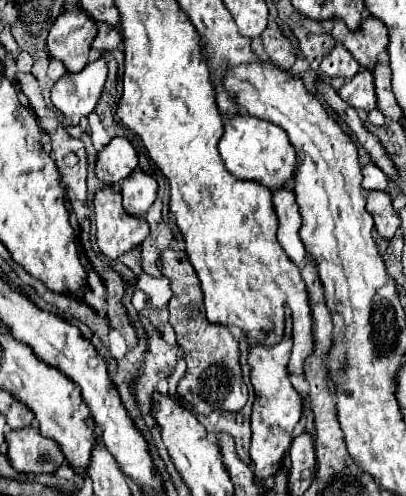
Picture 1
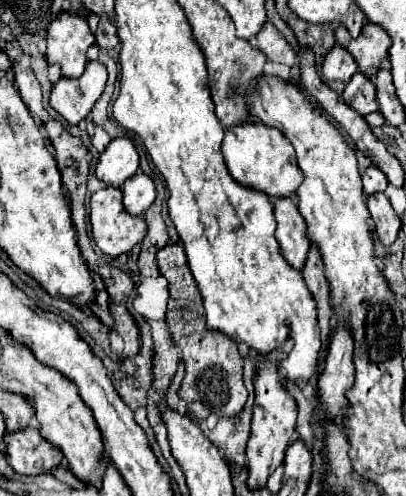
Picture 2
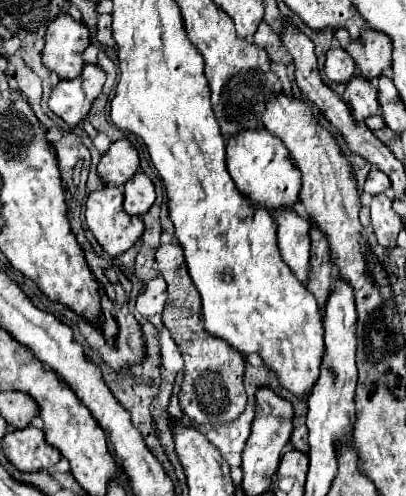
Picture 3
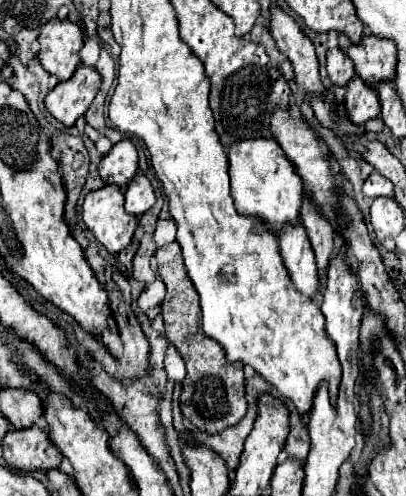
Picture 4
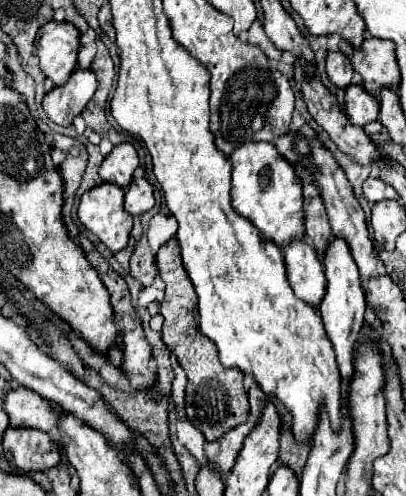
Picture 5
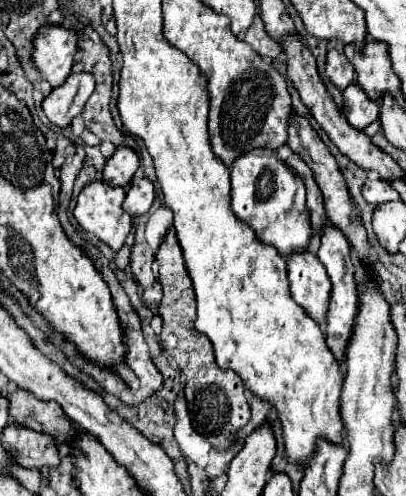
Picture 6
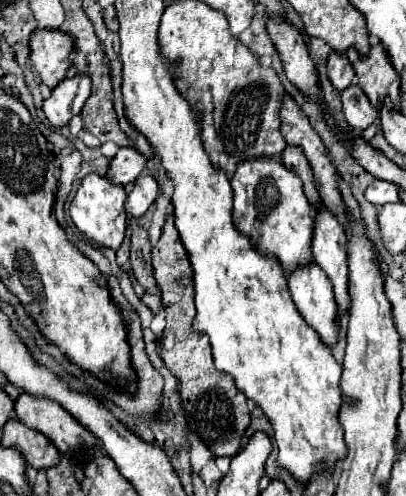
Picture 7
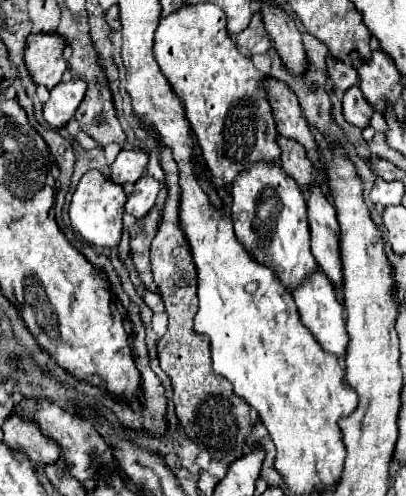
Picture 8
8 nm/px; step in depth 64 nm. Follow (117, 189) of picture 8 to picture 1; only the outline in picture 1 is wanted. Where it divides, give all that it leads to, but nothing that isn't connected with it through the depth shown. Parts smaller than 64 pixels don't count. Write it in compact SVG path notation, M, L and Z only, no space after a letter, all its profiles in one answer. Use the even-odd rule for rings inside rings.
M112 188L98 190L94 196L96 244L102 254L116 260L120 254L138 246L150 232L144 218L124 212L120 192Z

